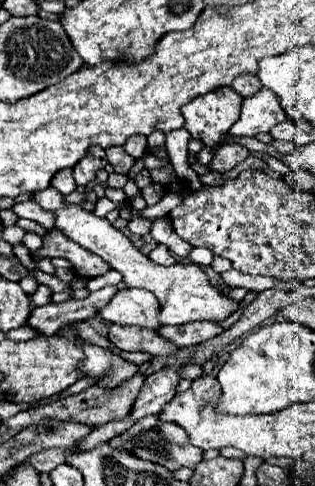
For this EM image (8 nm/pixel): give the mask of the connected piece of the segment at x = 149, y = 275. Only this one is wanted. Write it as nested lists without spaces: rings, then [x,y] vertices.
[[[48,187],[46,191],[36,191],[32,193],[32,201],[38,203],[44,211],[50,211],[54,215],[54,227],[66,233],[68,239],[100,255],[110,265],[110,269],[116,269],[124,277],[126,287],[140,287],[152,291],[160,301],[160,313],[158,313],[160,325],[184,325],[192,321],[224,321],[238,309],[238,303],[230,301],[224,293],[220,293],[216,287],[208,283],[206,273],[196,263],[186,263],[186,265],[174,263],[170,267],[152,263],[108,219],[88,213],[80,205],[66,203],[60,191],[54,191],[52,187]]]

